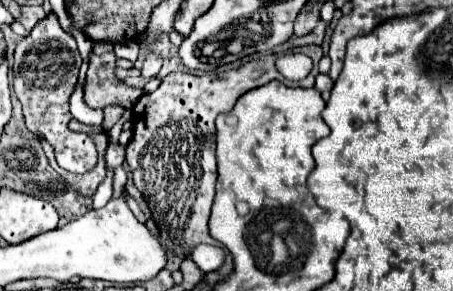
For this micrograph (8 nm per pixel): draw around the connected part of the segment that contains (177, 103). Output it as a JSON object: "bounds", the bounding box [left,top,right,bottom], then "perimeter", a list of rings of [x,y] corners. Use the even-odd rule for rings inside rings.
{"bounds":[125,46,323,258],"perimeter":[[[299,46],[299,52],[313,60],[313,70],[307,78],[293,82],[283,78],[275,68],[277,54],[265,54],[255,60],[229,70],[225,78],[219,76],[193,76],[187,72],[167,74],[159,88],[151,94],[143,94],[133,106],[133,138],[125,146],[125,162],[133,174],[135,188],[143,194],[151,208],[153,222],[159,228],[161,244],[175,256],[189,258],[197,244],[219,246],[207,232],[207,220],[213,204],[213,188],[217,180],[215,166],[215,118],[221,112],[229,112],[237,98],[251,88],[263,86],[271,80],[281,80],[287,86],[311,88],[319,74],[317,62],[323,56],[321,46]]]}

